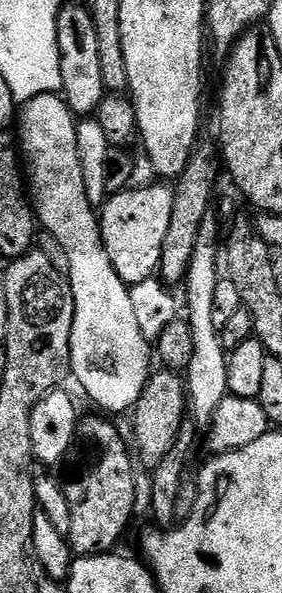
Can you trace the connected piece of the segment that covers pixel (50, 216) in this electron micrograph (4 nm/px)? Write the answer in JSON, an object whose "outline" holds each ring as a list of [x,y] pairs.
{"outline":[[[43,94],[31,98],[19,108],[19,152],[27,169],[27,192],[31,197],[31,207],[36,219],[44,231],[50,232],[59,240],[59,244],[66,251],[67,262],[70,263],[67,279],[75,302],[69,347],[72,379],[74,381],[77,379],[81,383],[82,390],[99,407],[106,408],[109,412],[128,413],[137,403],[139,394],[143,394],[143,386],[149,381],[151,344],[141,332],[139,323],[135,319],[129,298],[130,285],[125,284],[116,273],[101,238],[99,216],[96,211],[93,213],[95,204],[89,199],[89,191],[83,182],[83,170],[79,162],[81,151],[77,145],[77,125],[78,121],[73,112],[65,105],[60,95]]]}

